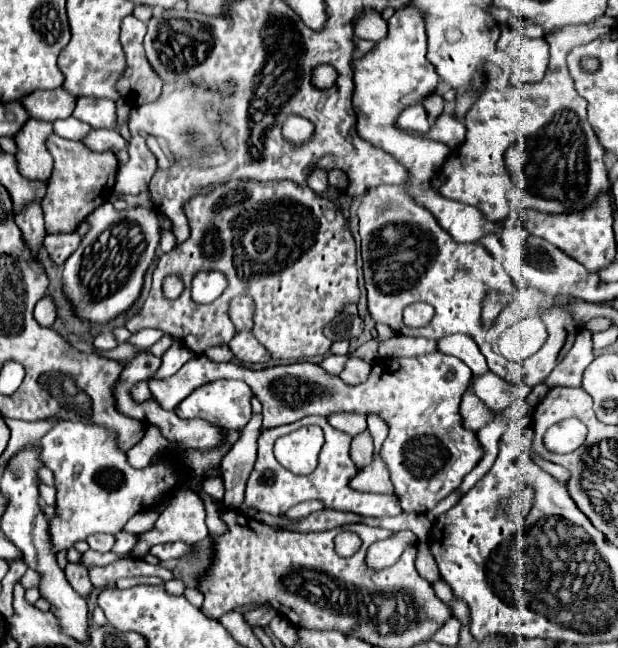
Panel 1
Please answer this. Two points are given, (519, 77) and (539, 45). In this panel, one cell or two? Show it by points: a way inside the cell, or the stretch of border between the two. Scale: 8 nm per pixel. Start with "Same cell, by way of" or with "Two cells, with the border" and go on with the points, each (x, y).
Same cell, by way of (518, 72), (523, 57)

